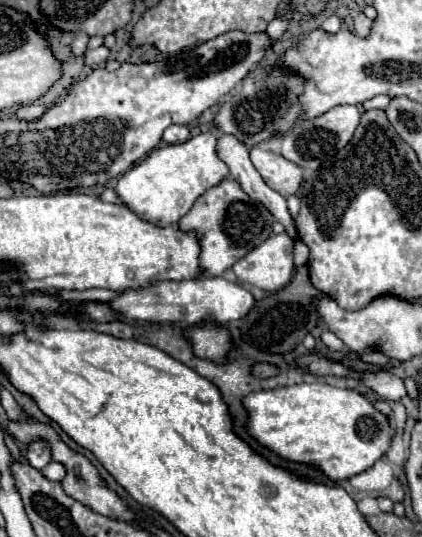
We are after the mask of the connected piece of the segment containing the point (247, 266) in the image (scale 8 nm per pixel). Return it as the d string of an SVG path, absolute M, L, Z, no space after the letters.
M287 232L269 236L261 246L235 262L233 272L237 280L267 292L281 290L291 282L291 274L295 272L293 244L295 242Z

